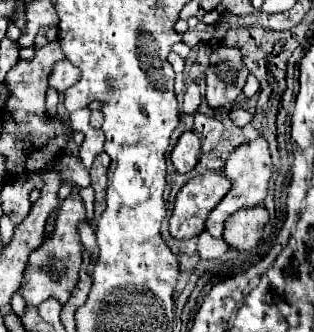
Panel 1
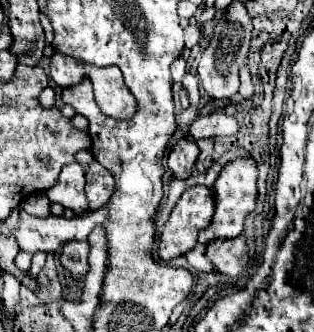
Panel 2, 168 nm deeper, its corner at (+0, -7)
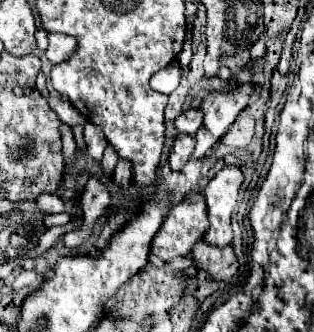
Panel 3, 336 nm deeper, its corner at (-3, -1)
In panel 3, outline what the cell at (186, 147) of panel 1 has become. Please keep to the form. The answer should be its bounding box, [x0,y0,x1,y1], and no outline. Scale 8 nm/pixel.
[170,133,196,171]

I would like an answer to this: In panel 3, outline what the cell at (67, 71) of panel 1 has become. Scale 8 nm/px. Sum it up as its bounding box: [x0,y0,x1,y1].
[46,33,76,65]

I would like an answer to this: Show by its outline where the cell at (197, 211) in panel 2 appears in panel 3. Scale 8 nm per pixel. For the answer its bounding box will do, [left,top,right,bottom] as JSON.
[150,193,208,263]

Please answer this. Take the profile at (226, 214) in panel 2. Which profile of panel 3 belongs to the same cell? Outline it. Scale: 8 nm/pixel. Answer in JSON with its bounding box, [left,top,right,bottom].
[202,167,244,247]

